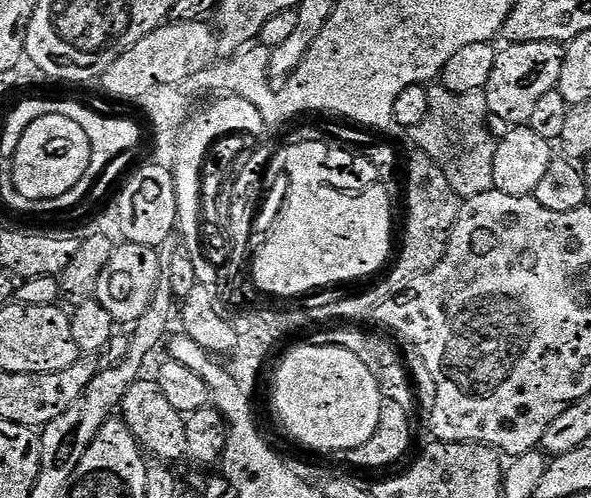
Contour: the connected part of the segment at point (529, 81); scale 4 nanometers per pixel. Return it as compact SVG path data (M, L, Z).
M516 42L505 48L507 50L498 50L496 64L492 64L492 76L488 76L484 93L491 115L513 128L527 125L540 99L556 89L564 50L556 42Z

